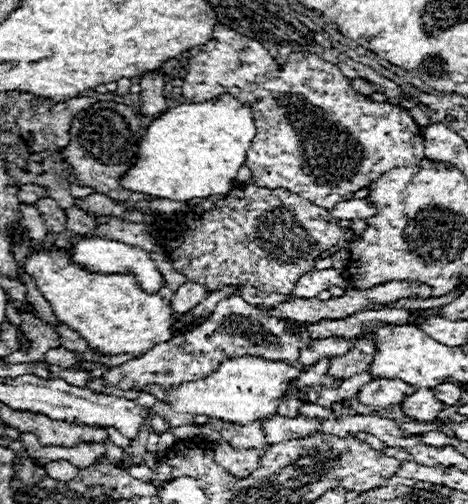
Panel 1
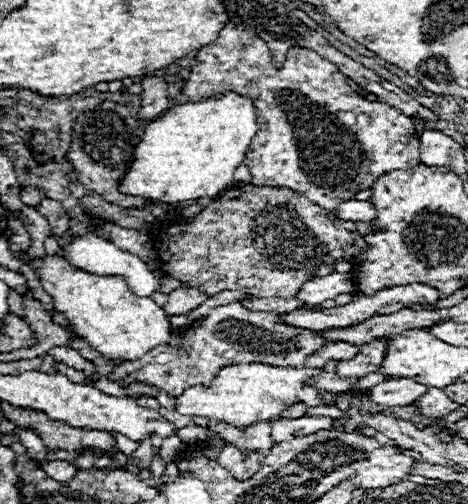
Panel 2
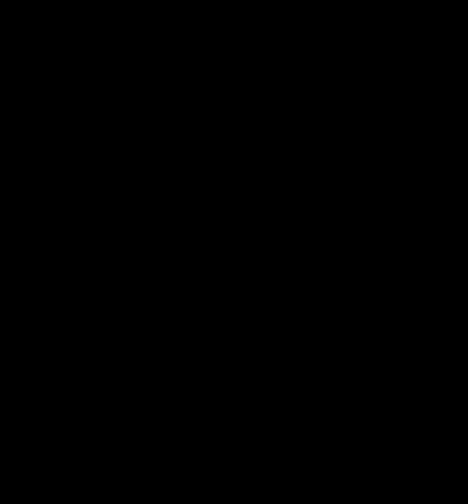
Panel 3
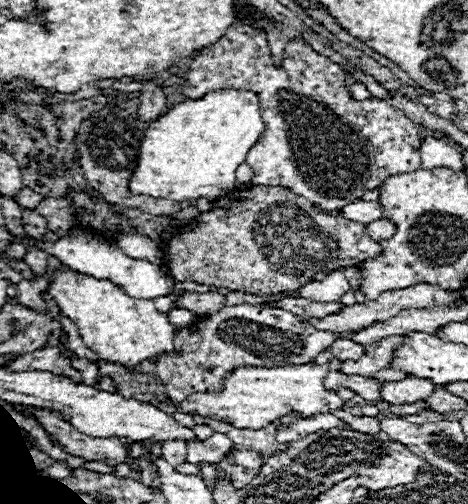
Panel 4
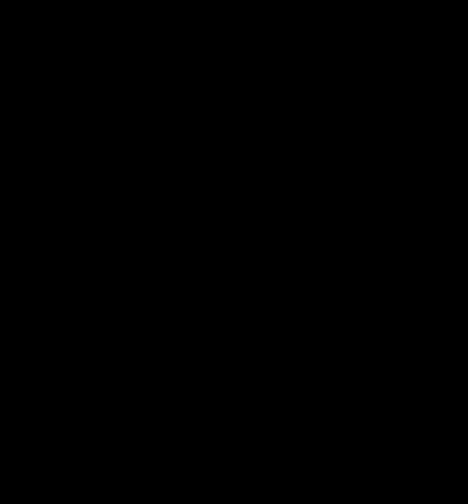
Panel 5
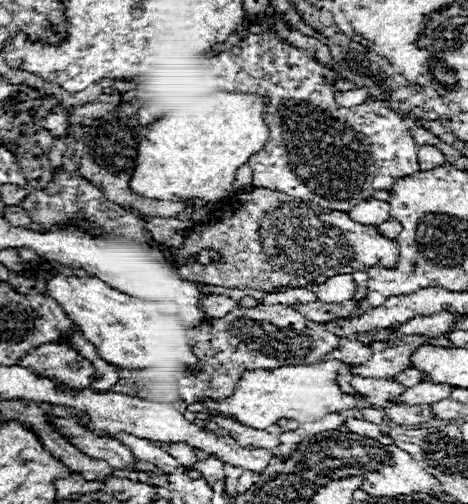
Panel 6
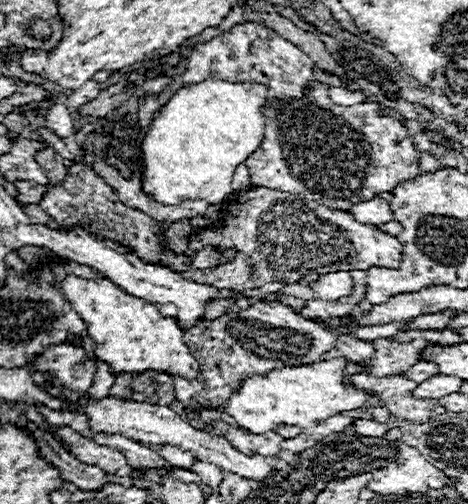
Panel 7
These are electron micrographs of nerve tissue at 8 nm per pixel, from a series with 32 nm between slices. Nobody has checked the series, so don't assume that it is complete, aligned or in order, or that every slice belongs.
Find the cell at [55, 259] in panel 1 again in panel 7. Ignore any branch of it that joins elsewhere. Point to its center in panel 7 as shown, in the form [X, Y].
[131, 335]

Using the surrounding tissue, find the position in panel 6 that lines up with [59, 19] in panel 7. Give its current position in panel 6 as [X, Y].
[69, 18]

